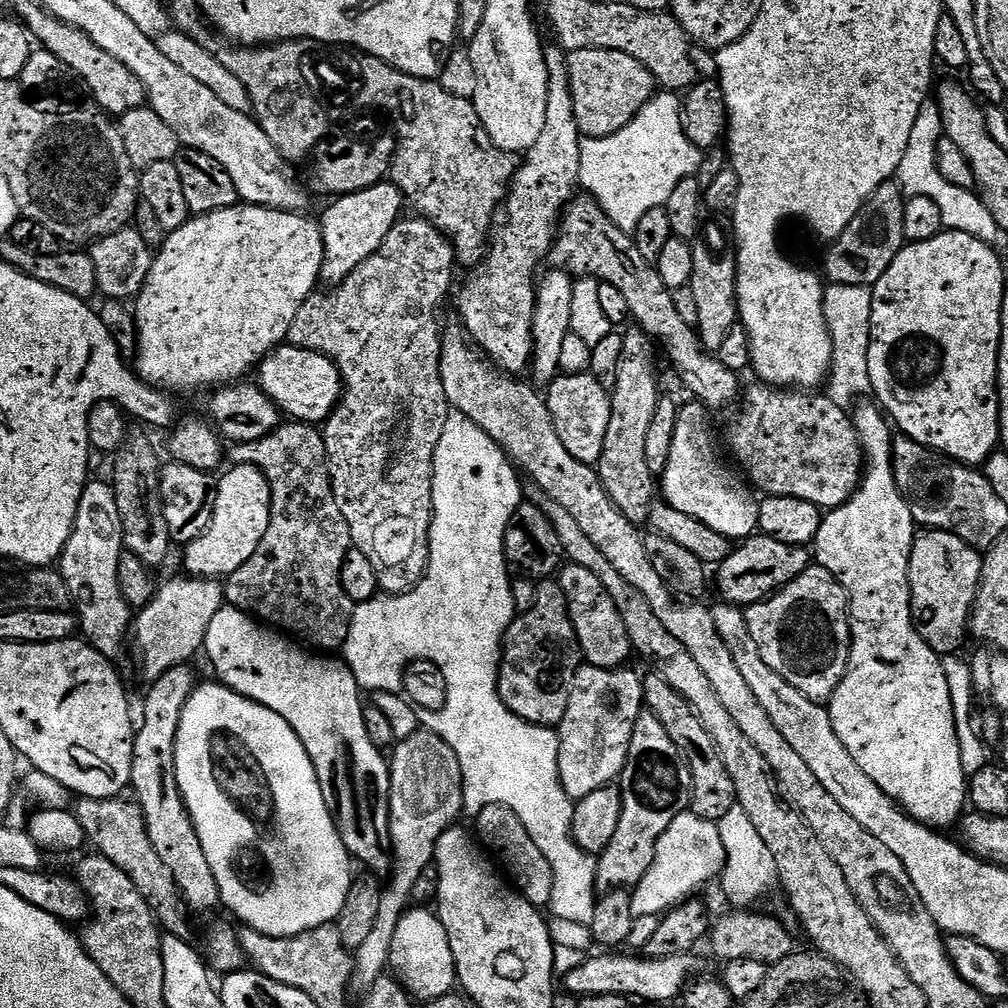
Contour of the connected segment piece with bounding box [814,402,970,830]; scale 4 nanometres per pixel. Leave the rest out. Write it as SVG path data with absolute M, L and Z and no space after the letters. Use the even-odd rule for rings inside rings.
M861 402L856 405L852 416L852 425L856 428L856 433L860 439L860 448L864 451L864 470L860 477L860 485L857 486L855 494L850 497L842 506L831 509L821 519L820 529L814 541L814 560L817 565L830 574L846 590L848 595L848 606L850 609L850 619L852 622L852 649L848 659L848 669L842 678L842 682L836 688L836 693L832 695L830 703L827 705L828 716L834 726L834 734L850 750L850 758L866 770L866 774L879 786L891 800L896 801L903 811L907 812L914 820L919 820L922 824L927 824L933 830L948 830L952 823L961 819L965 811L964 799L969 799L970 784L966 779L962 768L962 757L959 754L958 734L955 730L954 708L951 706L950 691L946 684L946 676L943 673L943 662L941 653L934 651L924 639L916 632L916 625L912 622L912 591L908 585L908 555L912 553L912 543L918 535L918 525L910 514L910 505L904 501L904 495L898 490L894 470L892 469L892 442L894 439L894 428L890 423L889 417L875 403Z

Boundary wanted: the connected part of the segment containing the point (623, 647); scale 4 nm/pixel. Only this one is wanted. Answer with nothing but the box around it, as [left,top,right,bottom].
[558,563,633,668]

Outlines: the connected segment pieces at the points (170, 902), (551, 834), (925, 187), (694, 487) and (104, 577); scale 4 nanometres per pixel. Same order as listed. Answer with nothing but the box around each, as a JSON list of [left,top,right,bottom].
[[74,795,188,936],[342,411,598,926],[898,102,1000,245],[662,402,760,542],[58,480,134,658]]

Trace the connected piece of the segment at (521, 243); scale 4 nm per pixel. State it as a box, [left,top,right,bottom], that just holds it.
[459,46,582,374]

